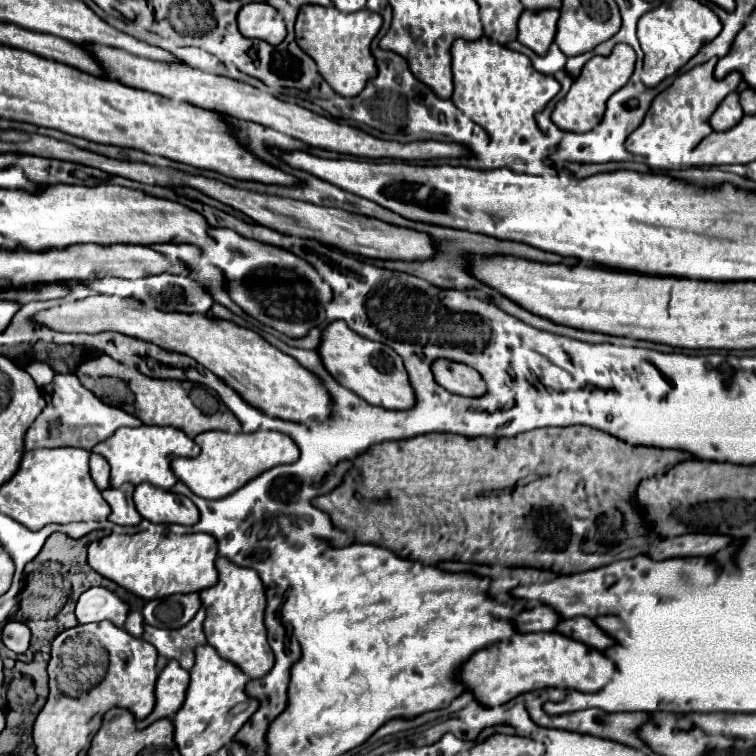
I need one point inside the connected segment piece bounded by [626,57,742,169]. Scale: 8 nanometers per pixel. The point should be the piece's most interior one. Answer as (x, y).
(677, 121)

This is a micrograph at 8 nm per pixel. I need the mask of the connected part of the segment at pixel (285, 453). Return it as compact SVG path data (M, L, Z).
M206 431L200 433L194 439L200 445L200 455L198 457L178 457L172 461L172 471L174 475L186 483L198 497L204 499L222 499L240 485L246 485L260 473L284 465L284 463L294 463L300 457L298 445L286 435L278 431L256 431L256 433L224 433L224 431Z

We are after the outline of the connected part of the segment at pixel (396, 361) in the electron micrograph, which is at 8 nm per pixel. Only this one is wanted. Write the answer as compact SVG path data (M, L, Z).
M332 321L322 331L318 355L326 371L332 373L336 381L346 385L346 389L356 393L366 403L384 409L410 409L414 405L414 393L408 383L408 373L404 369L400 355L384 343L360 337L344 321Z

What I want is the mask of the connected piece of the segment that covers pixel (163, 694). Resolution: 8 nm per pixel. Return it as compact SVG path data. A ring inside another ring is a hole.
M170 661L164 667L164 671L158 675L158 681L156 681L156 707L154 707L154 711L146 719L138 721L136 727L144 729L156 719L176 715L180 711L184 697L186 697L188 683L190 683L190 673L186 669L182 669L178 661Z

